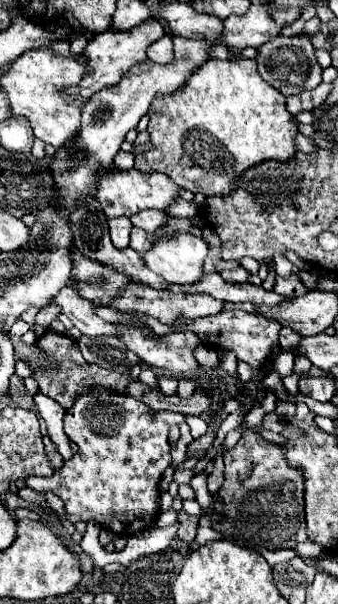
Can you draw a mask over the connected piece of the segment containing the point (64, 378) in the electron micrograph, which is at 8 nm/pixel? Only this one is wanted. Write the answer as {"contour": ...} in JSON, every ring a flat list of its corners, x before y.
{"contour":[[46,331,44,337,38,339,38,343,48,349,50,353,54,353,54,357,58,357,60,361,60,367,54,369,54,371,42,371,42,373,32,373,32,377,38,381,40,385,40,393,48,395,50,399,54,399,58,405,62,405,64,409,70,409,74,405,74,401,80,397,80,395,86,395,90,393,94,387,102,387,102,389,110,389,110,393,120,393,126,389,128,385,128,375,126,373,118,373,118,371,106,371,106,369,100,369,96,365,90,365,74,339,66,337,66,335,58,335,54,331]]}

